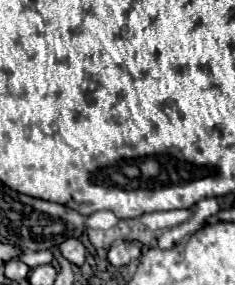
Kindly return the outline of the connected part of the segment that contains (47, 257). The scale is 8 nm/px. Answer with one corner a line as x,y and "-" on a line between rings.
50,251
39,252
23,252
18,260
27,264
30,268
37,267
39,265
50,264
53,260
53,254

